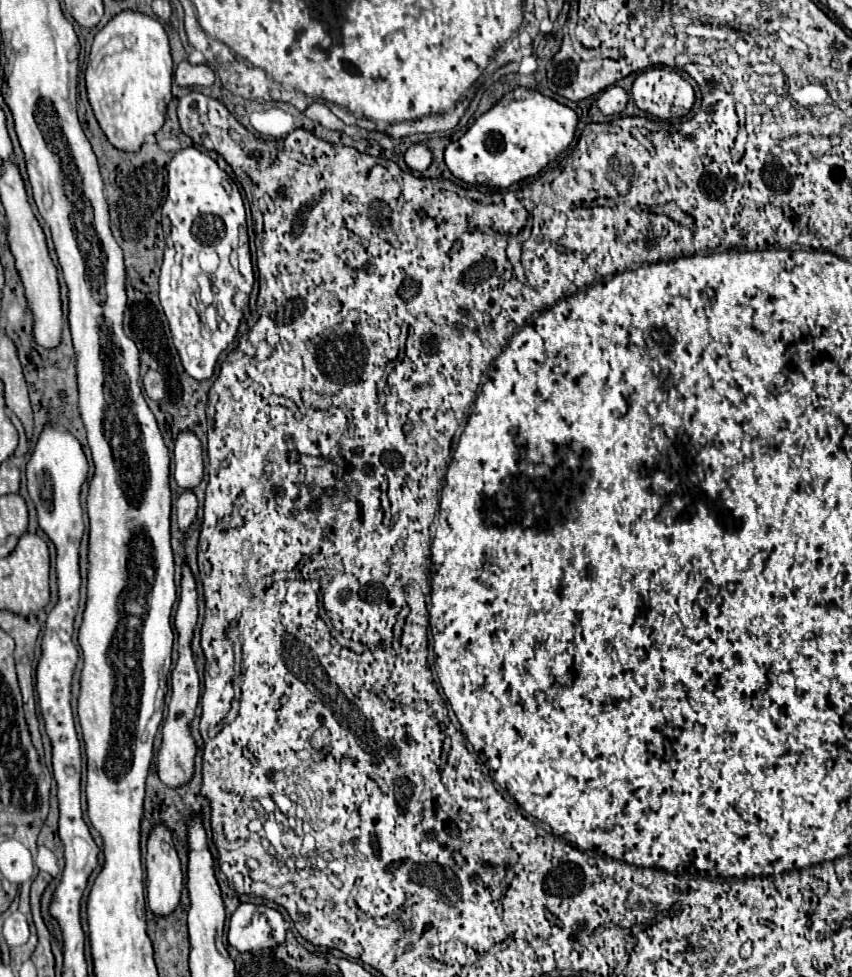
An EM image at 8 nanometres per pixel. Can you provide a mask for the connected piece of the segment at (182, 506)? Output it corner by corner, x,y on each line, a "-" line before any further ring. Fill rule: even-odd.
187,490
177,500
177,522
181,532
187,532
187,528
195,520
195,512
197,512
197,498
191,490

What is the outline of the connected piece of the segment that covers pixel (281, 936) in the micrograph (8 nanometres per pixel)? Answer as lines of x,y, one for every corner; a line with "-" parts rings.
239,904
229,922
227,940
239,952
273,948
285,940
283,916
265,904

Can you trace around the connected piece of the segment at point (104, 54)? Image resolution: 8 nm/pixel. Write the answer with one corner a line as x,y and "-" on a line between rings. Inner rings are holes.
121,12
111,22
107,22
93,40
87,72
87,98
95,112
95,118
105,132
107,140
123,152
137,152
147,134
161,130
165,122
165,110
171,102
171,82
173,82
173,60
169,54
169,40
159,20
149,18
139,12

